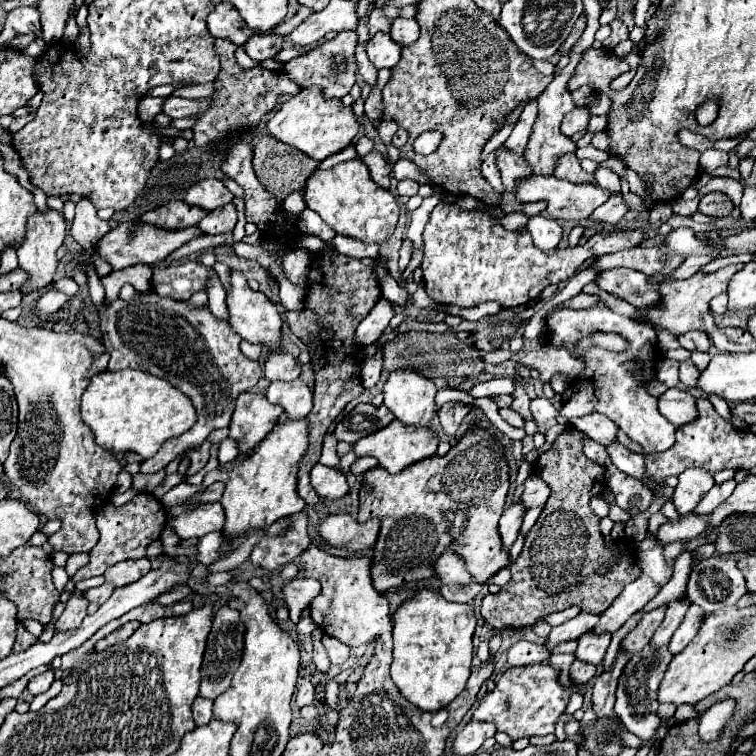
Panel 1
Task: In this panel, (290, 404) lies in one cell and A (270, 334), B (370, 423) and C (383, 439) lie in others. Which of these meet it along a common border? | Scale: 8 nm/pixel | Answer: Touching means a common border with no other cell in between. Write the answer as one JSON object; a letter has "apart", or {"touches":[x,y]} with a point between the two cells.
{"A":"apart","B":"apart","C":"apart"}

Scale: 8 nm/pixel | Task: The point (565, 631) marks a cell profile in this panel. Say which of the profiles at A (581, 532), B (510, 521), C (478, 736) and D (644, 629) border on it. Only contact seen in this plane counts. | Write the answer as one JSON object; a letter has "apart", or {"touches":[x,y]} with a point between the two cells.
{"A":{"touches":[589,612]},"B":"apart","C":"apart","D":"apart"}

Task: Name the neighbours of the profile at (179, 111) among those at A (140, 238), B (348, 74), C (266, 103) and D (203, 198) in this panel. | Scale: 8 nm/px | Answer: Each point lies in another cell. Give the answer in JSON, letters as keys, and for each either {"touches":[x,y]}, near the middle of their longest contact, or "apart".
{"A":"apart","B":"apart","C":{"touches":[203,108]},"D":"apart"}

